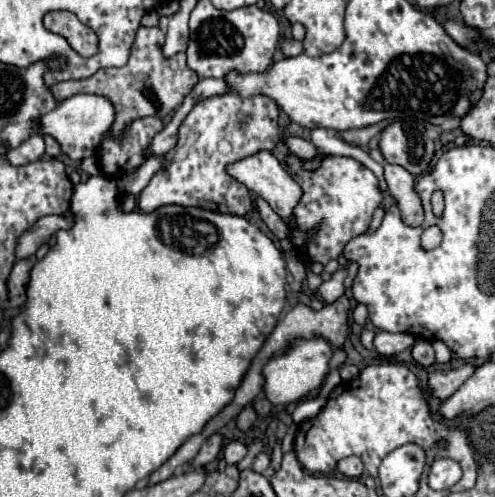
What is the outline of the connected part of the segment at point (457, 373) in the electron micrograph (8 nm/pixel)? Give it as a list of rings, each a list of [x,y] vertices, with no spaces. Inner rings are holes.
[[[464,364],[458,368],[450,368],[450,370],[436,370],[430,374],[430,388],[432,394],[440,400],[450,398],[472,374],[474,374],[476,366],[474,364]]]

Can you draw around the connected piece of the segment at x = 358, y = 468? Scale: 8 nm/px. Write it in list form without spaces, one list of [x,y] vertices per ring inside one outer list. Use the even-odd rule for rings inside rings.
[[[348,456],[348,458],[342,458],[338,462],[338,470],[346,476],[346,478],[360,478],[364,474],[364,464],[360,462],[360,458],[356,456]]]

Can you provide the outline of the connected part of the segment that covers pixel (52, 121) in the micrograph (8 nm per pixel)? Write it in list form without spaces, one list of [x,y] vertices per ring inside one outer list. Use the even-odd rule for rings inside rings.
[[[76,94],[64,102],[58,104],[58,108],[54,108],[52,112],[44,114],[40,118],[40,132],[42,134],[50,134],[52,138],[56,138],[64,150],[64,154],[78,162],[84,158],[90,158],[98,152],[98,146],[104,138],[104,134],[112,128],[116,118],[116,110],[114,104],[106,98],[106,96],[98,96],[98,94]]]

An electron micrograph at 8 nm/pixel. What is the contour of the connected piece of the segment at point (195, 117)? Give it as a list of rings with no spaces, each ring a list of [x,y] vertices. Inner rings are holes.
[[[230,92],[198,102],[182,122],[178,146],[166,154],[164,168],[140,192],[138,210],[148,214],[166,204],[178,204],[244,216],[252,210],[252,194],[242,182],[226,174],[226,166],[262,150],[274,152],[278,142],[278,106],[270,98],[262,94],[242,98]]]

